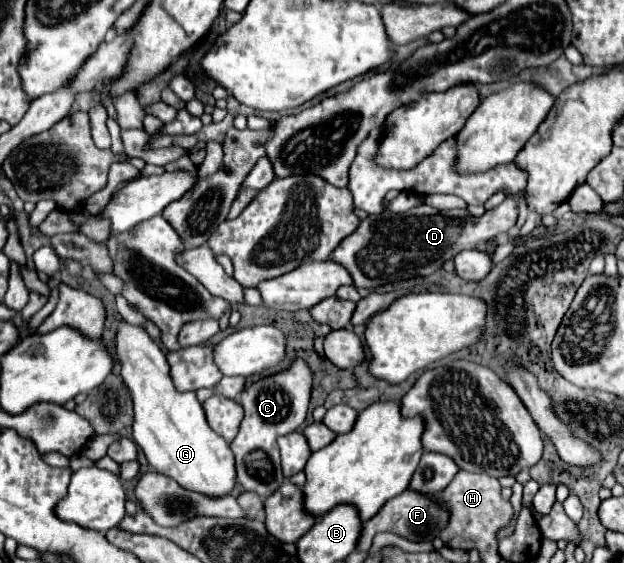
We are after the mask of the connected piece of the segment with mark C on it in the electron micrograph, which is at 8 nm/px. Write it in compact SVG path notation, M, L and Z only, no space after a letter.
M296 358L292 366L288 366L282 372L276 372L272 376L248 384L240 392L240 406L244 408L244 418L240 422L240 432L232 440L230 448L236 456L238 482L244 486L244 490L256 492L258 496L266 498L278 486L284 484L276 438L294 432L304 422L310 394L312 394L312 370L302 358Z

